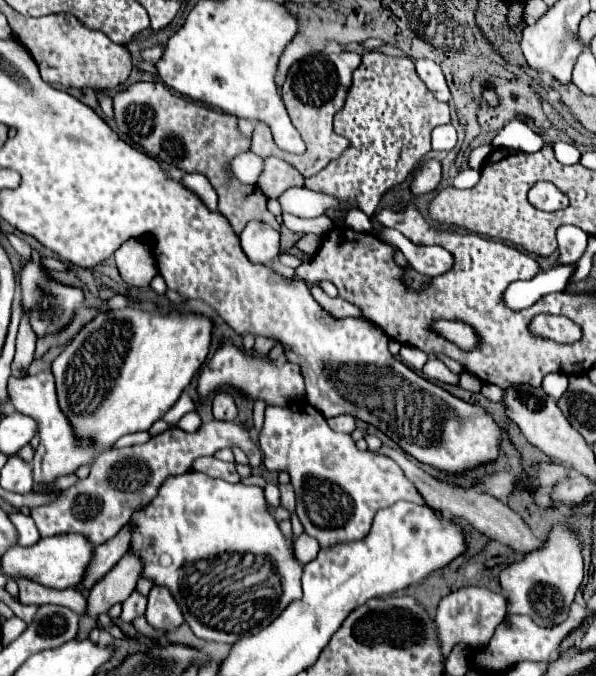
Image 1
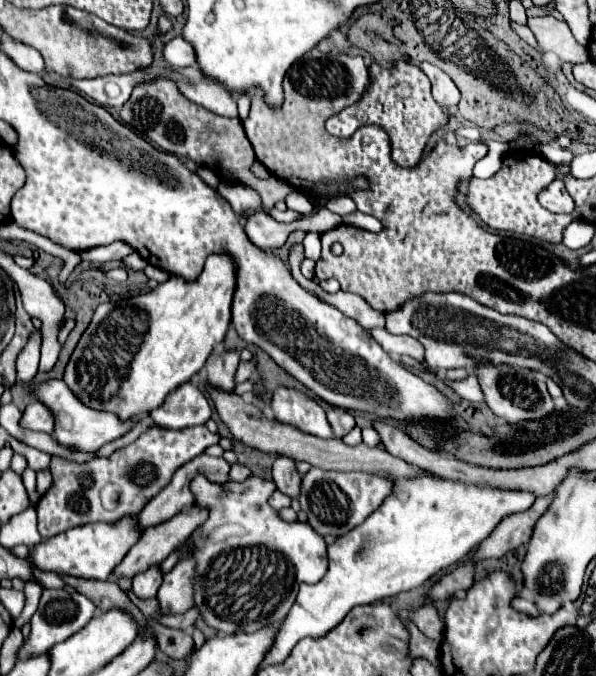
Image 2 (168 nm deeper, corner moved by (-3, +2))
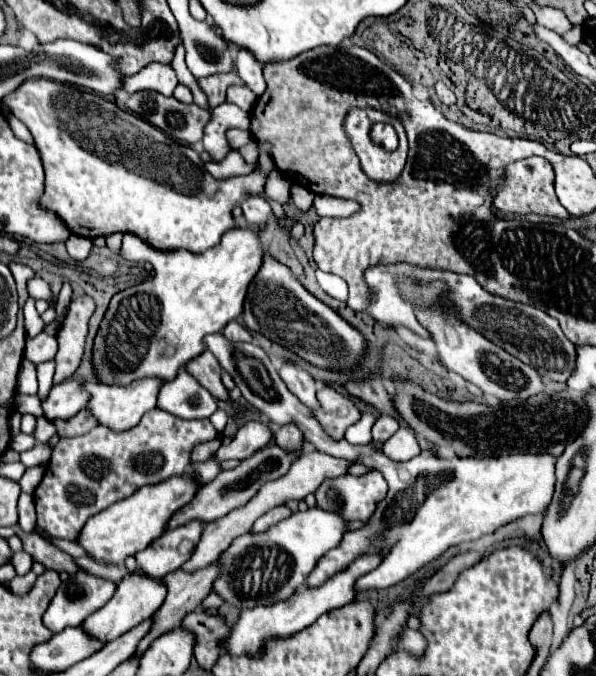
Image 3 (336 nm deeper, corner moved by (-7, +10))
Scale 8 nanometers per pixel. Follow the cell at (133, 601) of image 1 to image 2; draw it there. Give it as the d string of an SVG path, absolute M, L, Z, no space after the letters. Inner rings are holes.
M155 564L155 566L147 568L145 572L139 572L133 576L133 592L139 598L153 598L161 586L161 580L163 580L161 568L159 568L159 564Z

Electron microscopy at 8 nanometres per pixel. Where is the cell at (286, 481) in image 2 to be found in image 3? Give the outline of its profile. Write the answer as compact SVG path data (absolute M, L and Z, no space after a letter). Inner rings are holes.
M293 424L281 426L281 430L275 434L275 440L277 440L279 448L283 448L283 450L289 450L289 452L297 452L299 450L299 454L303 450L303 434Z

